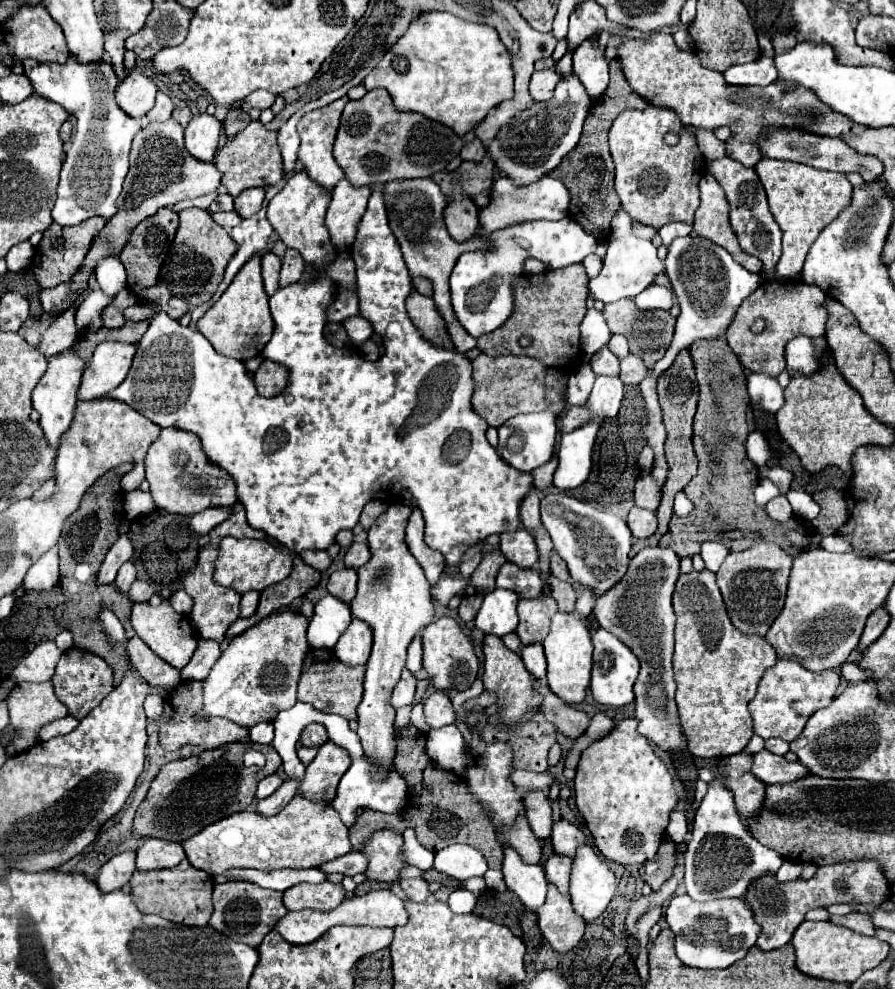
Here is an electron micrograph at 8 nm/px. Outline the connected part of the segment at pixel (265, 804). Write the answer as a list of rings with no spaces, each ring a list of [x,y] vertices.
[[[285,778],[283,784],[281,784],[269,798],[265,798],[265,800],[257,800],[255,810],[257,810],[259,814],[263,814],[263,816],[281,812],[281,808],[285,808],[287,802],[295,796],[297,788],[299,788],[299,780],[297,780],[297,778]]]

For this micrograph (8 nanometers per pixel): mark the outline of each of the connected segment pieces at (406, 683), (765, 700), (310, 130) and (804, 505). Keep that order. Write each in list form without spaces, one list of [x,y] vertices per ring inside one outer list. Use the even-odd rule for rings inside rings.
[[[403,670],[401,680],[397,682],[397,686],[393,688],[393,694],[391,694],[391,706],[393,706],[395,710],[397,710],[397,708],[403,708],[403,706],[409,706],[409,704],[413,702],[415,684],[417,684],[417,680],[411,676],[411,672]]]
[[[777,658],[777,664],[767,668],[767,672],[759,682],[755,698],[749,702],[755,734],[761,736],[763,740],[769,738],[781,738],[787,742],[795,740],[803,732],[809,716],[821,710],[823,706],[831,704],[839,688],[839,682],[841,676],[835,670],[811,672],[793,658]]]
[[[347,96],[331,102],[329,106],[317,108],[313,112],[307,112],[301,120],[299,120],[299,136],[301,136],[301,148],[299,148],[299,160],[305,164],[305,172],[309,174],[309,178],[319,184],[323,190],[331,192],[339,180],[343,180],[343,170],[339,168],[339,164],[333,158],[333,142],[335,142],[335,134],[337,134],[337,126],[339,126],[339,118],[343,112],[343,106],[349,102]]]
[[[789,490],[787,500],[793,508],[793,512],[805,520],[813,520],[819,514],[819,504],[813,500],[811,494],[801,492],[801,490]]]

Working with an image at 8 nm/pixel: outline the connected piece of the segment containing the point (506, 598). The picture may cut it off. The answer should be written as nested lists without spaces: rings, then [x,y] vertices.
[[[495,588],[483,598],[483,604],[475,616],[475,628],[493,636],[515,632],[517,602],[519,602],[519,596],[515,592]]]

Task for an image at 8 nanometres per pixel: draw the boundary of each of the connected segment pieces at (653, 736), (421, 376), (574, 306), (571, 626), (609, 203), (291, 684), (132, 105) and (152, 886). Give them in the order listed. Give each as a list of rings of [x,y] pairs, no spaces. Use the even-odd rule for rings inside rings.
[[[659,546],[643,548],[637,556],[631,558],[625,576],[611,590],[601,594],[595,600],[595,608],[593,608],[593,616],[597,618],[599,626],[609,630],[611,634],[615,634],[639,658],[641,672],[635,682],[635,712],[637,712],[637,720],[639,720],[639,732],[669,752],[687,750],[687,740],[679,728],[679,714],[677,714],[677,704],[675,704],[675,678],[673,678],[673,666],[671,666],[673,626],[675,626],[671,594],[673,594],[673,586],[675,586],[677,578],[679,578],[679,556],[675,552],[671,552],[667,548],[659,548]]]
[[[369,202],[369,208],[365,212],[365,216],[361,218],[359,226],[357,226],[357,238],[351,246],[351,256],[355,260],[357,266],[357,294],[359,294],[359,302],[361,302],[361,316],[371,322],[374,332],[381,336],[383,340],[384,352],[377,362],[367,362],[361,356],[355,353],[350,348],[338,349],[337,347],[329,344],[323,336],[323,326],[326,324],[326,310],[327,306],[333,301],[336,285],[329,277],[322,277],[316,282],[309,284],[289,284],[287,288],[277,290],[271,298],[269,298],[269,306],[271,306],[271,316],[275,322],[275,330],[271,340],[265,344],[263,348],[263,356],[267,360],[273,360],[277,364],[285,364],[289,378],[287,378],[287,386],[273,398],[263,398],[259,394],[249,394],[247,392],[247,370],[243,366],[243,362],[235,360],[235,358],[225,358],[221,354],[217,354],[213,350],[213,346],[205,340],[205,336],[201,336],[201,332],[197,332],[191,326],[181,326],[177,320],[169,318],[165,312],[161,314],[153,314],[153,310],[143,308],[139,304],[127,308],[125,318],[127,320],[151,320],[149,322],[149,330],[147,334],[143,334],[143,338],[139,340],[137,346],[137,354],[133,358],[133,366],[127,374],[127,378],[107,394],[107,398],[111,400],[119,400],[129,404],[131,408],[139,410],[145,418],[149,418],[151,422],[155,422],[157,426],[173,426],[173,428],[181,428],[181,430],[189,430],[195,432],[201,438],[203,450],[207,454],[207,458],[211,458],[215,464],[219,464],[221,468],[225,468],[231,478],[237,484],[237,496],[239,502],[243,504],[245,512],[247,512],[247,522],[251,524],[251,528],[259,528],[265,534],[277,538],[283,546],[301,552],[301,550],[325,550],[329,544],[335,542],[335,536],[339,530],[351,530],[355,528],[359,514],[363,510],[363,506],[377,498],[383,502],[389,502],[395,496],[403,496],[409,494],[411,496],[411,506],[419,508],[425,520],[425,542],[427,546],[431,546],[433,550],[439,550],[445,558],[445,570],[441,572],[437,584],[431,586],[431,596],[441,604],[447,606],[447,602],[461,594],[463,590],[467,590],[471,586],[471,578],[463,578],[461,572],[457,570],[455,574],[445,574],[449,568],[459,568],[459,560],[463,556],[463,552],[477,544],[479,540],[487,538],[493,532],[515,532],[519,528],[519,504],[523,500],[523,496],[529,492],[529,488],[533,486],[531,476],[527,472],[517,472],[515,468],[507,466],[503,462],[503,458],[497,454],[495,448],[489,446],[487,438],[485,438],[485,430],[489,428],[487,422],[477,416],[471,408],[471,392],[473,392],[473,380],[471,380],[471,362],[467,356],[461,356],[455,352],[453,346],[449,348],[435,348],[431,346],[427,340],[421,338],[421,332],[413,326],[413,322],[409,320],[407,312],[405,312],[405,300],[411,294],[411,277],[409,275],[407,266],[403,264],[403,256],[399,252],[399,244],[389,228],[389,220],[387,220],[387,210],[385,204],[381,202]]]
[[[581,264],[551,270],[541,274],[523,274],[513,278],[513,314],[497,330],[477,338],[477,348],[483,354],[517,354],[529,356],[543,362],[547,368],[571,368],[581,366],[583,352],[579,344],[579,324],[585,316],[585,300],[589,294],[589,278]],[[529,336],[531,344],[527,348],[519,346],[519,338]]]
[[[557,612],[551,618],[551,632],[543,642],[547,656],[547,684],[553,694],[557,694],[567,704],[583,702],[589,678],[591,678],[591,634],[577,612]]]
[[[611,60],[609,62],[609,74],[611,74],[611,82],[609,88],[605,90],[605,94],[593,102],[587,120],[585,120],[585,128],[581,134],[579,144],[561,160],[561,164],[551,170],[549,174],[555,176],[557,180],[561,180],[569,194],[571,194],[571,204],[569,204],[569,216],[591,236],[595,236],[599,242],[607,242],[609,240],[609,222],[611,216],[617,212],[619,198],[617,192],[613,188],[613,160],[609,154],[609,146],[607,146],[607,132],[613,124],[613,120],[629,108],[635,110],[643,110],[647,106],[647,102],[637,96],[635,92],[631,92],[623,70],[619,68],[619,60]]]
[[[279,610],[233,638],[209,676],[201,680],[203,708],[195,718],[227,718],[243,728],[251,728],[259,722],[273,722],[281,710],[289,710],[297,702],[297,682],[309,650],[305,638],[307,624],[305,616]]]
[[[131,72],[115,90],[117,106],[133,118],[145,116],[155,104],[155,82],[143,72]]]
[[[183,860],[173,868],[135,870],[129,880],[129,890],[133,894],[137,908],[143,914],[159,914],[161,918],[167,918],[177,924],[207,926],[213,914],[213,902],[211,902],[213,878],[203,870],[191,868],[189,860]]]

